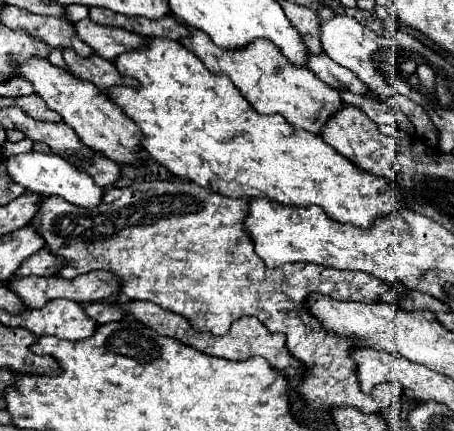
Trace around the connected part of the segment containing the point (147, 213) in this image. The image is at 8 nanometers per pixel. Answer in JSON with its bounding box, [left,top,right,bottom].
[28,188,404,414]

